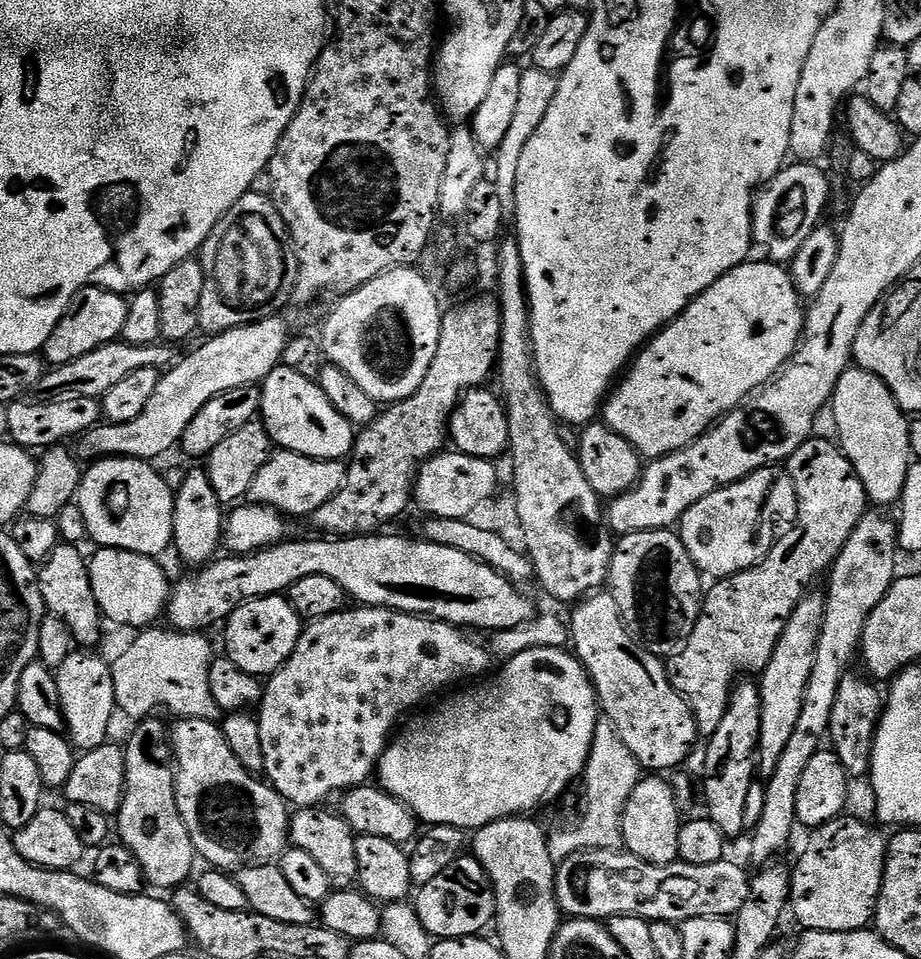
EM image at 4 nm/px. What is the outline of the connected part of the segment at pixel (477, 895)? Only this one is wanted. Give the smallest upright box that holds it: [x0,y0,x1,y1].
[415,854,496,940]

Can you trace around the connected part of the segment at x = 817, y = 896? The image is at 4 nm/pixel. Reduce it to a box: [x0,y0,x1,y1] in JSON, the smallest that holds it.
[790,814,888,932]

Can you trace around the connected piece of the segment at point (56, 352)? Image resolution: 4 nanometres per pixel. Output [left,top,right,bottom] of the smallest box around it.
[42,288,128,365]

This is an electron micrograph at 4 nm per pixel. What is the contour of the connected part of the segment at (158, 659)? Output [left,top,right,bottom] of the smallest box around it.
[111,626,224,723]

